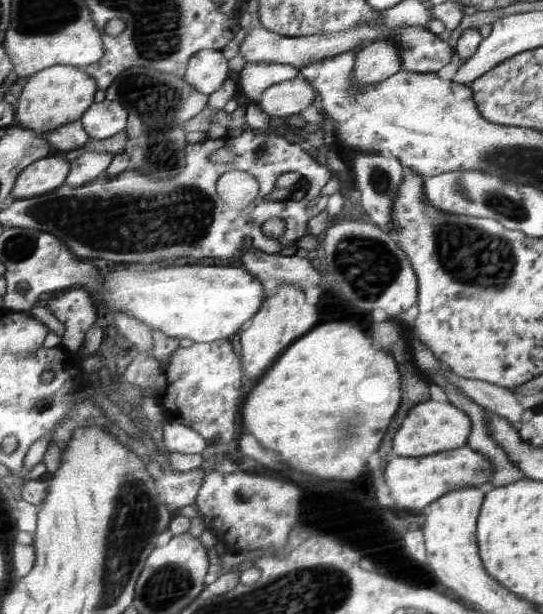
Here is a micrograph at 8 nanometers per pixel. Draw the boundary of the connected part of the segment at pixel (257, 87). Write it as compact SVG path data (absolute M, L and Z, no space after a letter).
M249 62L240 71L241 87L248 101L258 102L262 91L265 91L270 85L279 83L297 75L298 69L291 65L281 63L267 64L264 62Z

